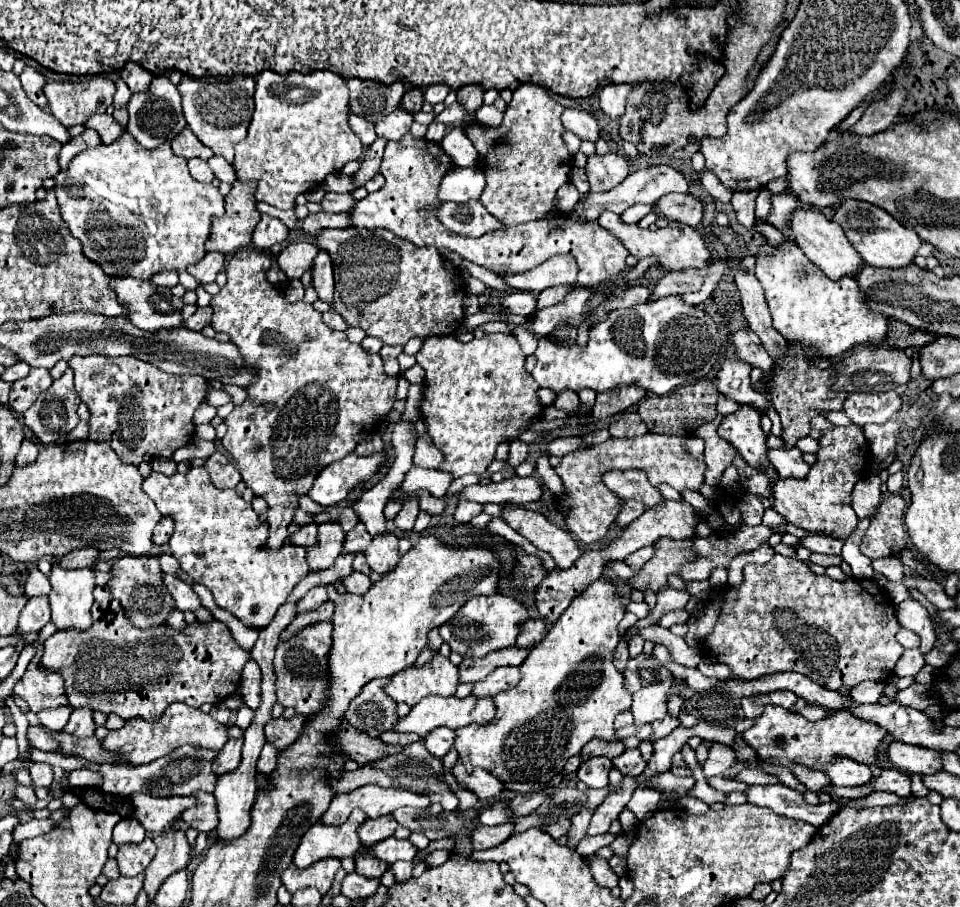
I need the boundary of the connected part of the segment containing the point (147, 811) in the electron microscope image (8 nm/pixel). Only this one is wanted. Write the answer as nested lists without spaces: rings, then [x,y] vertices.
[[[133,794],[127,798],[133,806],[133,816],[143,824],[149,832],[161,832],[169,824],[173,824],[179,814],[195,804],[193,796],[171,796],[171,798],[155,798],[147,794]]]

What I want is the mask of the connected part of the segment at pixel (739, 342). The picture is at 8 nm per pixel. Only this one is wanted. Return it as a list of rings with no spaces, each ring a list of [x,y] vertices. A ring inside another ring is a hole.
[[[741,328],[737,330],[733,336],[731,336],[733,344],[735,344],[735,350],[737,350],[737,356],[739,360],[755,366],[755,368],[761,368],[765,378],[771,376],[771,370],[773,370],[773,360],[771,356],[767,356],[759,336],[749,330],[749,328]]]

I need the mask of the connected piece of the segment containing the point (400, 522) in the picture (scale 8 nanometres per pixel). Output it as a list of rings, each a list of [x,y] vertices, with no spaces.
[[[409,500],[409,502],[403,504],[401,512],[397,514],[397,518],[395,518],[393,522],[395,522],[397,528],[409,532],[409,530],[413,530],[413,526],[415,526],[417,514],[419,514],[419,504],[415,504],[415,500]]]

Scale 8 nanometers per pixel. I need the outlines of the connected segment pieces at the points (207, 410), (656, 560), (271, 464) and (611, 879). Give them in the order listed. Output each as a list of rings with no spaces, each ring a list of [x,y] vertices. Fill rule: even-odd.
[[[207,402],[205,404],[201,404],[197,410],[195,410],[195,424],[205,424],[205,422],[211,422],[213,420],[213,416],[217,414],[217,410],[215,408],[211,408]]]
[[[665,538],[655,542],[655,548],[657,548],[655,556],[641,568],[641,574],[629,580],[629,584],[641,592],[645,592],[645,588],[651,588],[657,594],[659,588],[667,586],[669,574],[677,574],[677,568],[681,564],[695,560],[691,540],[677,542]]]
[[[251,246],[233,254],[227,266],[227,284],[211,298],[215,332],[227,332],[231,342],[239,348],[239,354],[249,370],[255,370],[255,382],[247,386],[247,400],[235,406],[225,418],[227,434],[223,436],[225,450],[233,456],[243,482],[261,496],[267,506],[269,520],[269,550],[277,552],[287,538],[287,524],[293,520],[299,508],[299,496],[305,496],[319,472],[343,456],[351,454],[357,444],[375,434],[375,424],[381,416],[389,414],[395,402],[395,390],[399,376],[387,376],[379,354],[369,354],[361,344],[347,340],[345,332],[331,330],[323,324],[321,312],[311,304],[299,300],[295,304],[285,300],[281,286],[267,280],[267,270],[273,258],[269,252],[259,252]]]
[[[589,856],[589,866],[593,872],[593,878],[599,886],[607,886],[607,888],[615,888],[619,884],[619,876],[611,870],[611,866],[607,864],[607,860],[597,858],[597,856]]]

